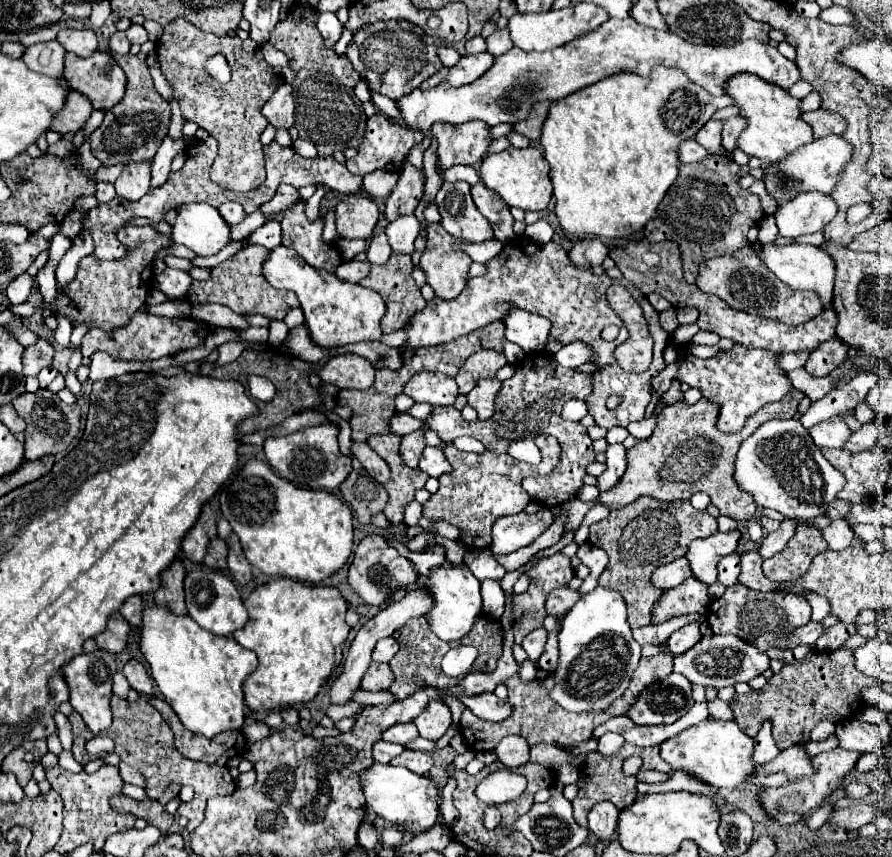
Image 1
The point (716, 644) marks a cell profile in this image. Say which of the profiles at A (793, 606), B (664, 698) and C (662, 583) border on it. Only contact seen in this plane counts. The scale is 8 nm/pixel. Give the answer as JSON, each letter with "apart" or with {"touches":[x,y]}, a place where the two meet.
{"A":{"touches":[742,639]},"B":{"touches":[686,677]},"C":"apart"}

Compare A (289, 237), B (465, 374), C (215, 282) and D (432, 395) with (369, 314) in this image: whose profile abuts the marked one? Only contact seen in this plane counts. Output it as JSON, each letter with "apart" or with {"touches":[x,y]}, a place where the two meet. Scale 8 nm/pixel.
{"A":{"touches":[304,260]},"B":"apart","C":{"touches":[274,286]},"D":"apart"}

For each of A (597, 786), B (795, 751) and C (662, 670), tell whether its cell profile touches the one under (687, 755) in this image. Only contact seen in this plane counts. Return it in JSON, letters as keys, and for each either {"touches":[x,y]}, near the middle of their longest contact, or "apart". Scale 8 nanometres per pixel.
{"A":{"touches":[664,760]},"B":{"touches":[750,774]},"C":"apart"}

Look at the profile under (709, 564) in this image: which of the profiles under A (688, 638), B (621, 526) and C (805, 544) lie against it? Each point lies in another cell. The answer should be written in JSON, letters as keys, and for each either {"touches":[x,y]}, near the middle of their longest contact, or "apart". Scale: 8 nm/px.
{"A":"apart","B":{"touches":[698,538]},"C":"apart"}

